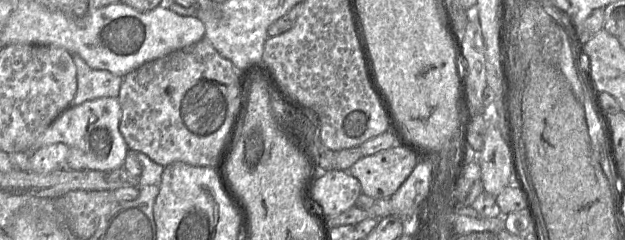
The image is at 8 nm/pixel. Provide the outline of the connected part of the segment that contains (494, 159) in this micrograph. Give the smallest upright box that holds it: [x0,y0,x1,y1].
[477,124,512,197]

